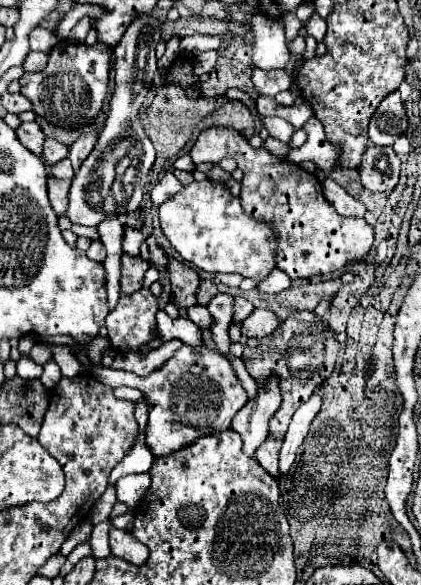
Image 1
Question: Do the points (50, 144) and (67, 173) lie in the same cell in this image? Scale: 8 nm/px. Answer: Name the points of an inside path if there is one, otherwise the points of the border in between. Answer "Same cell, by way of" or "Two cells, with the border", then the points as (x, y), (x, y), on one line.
Two cells, with the border (49, 167), (51, 165), (54, 165), (55, 163), (58, 163), (59, 161), (62, 161), (63, 159), (68, 158)

